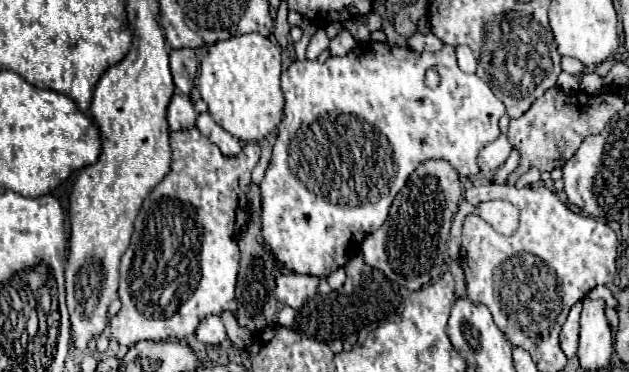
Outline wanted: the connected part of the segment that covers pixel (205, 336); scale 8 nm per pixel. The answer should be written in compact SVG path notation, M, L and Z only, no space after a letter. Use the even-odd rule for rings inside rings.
M208 315L208 317L200 323L200 327L198 327L198 331L196 331L196 339L202 341L204 345L210 345L210 347L220 345L220 343L226 339L226 337L224 337L224 325L222 325L220 317L218 317L218 315Z

